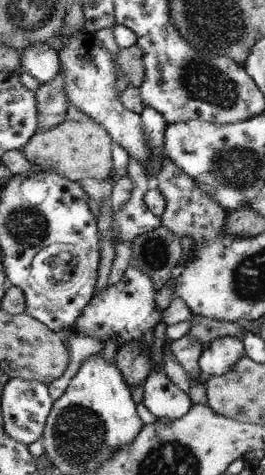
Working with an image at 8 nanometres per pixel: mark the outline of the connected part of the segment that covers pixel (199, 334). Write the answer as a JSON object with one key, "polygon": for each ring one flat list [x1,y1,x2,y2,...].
{"polygon":[[192,315,191,330,189,330,188,335,195,338,197,342,201,342,203,349,205,349,217,338,231,336,231,338,242,339,246,333,247,331,242,328,240,323,218,321,201,315]]}

